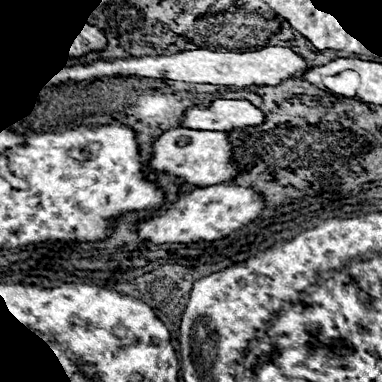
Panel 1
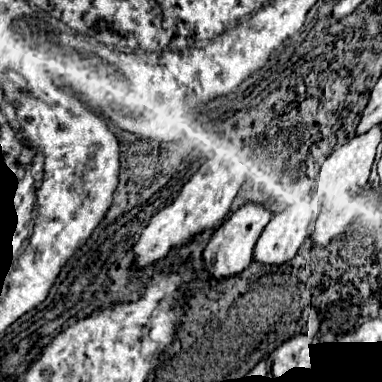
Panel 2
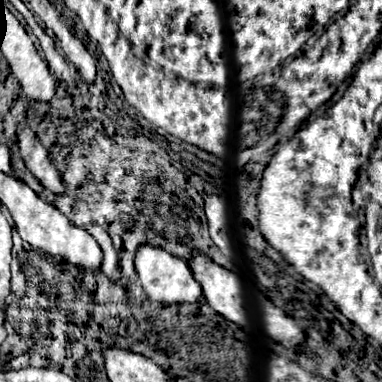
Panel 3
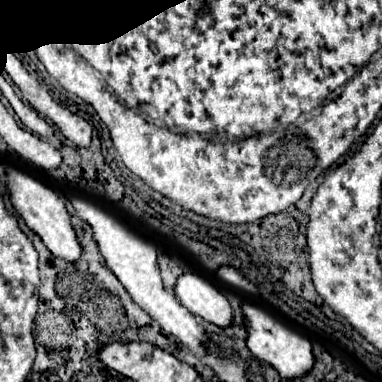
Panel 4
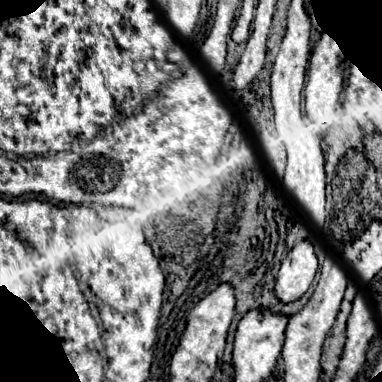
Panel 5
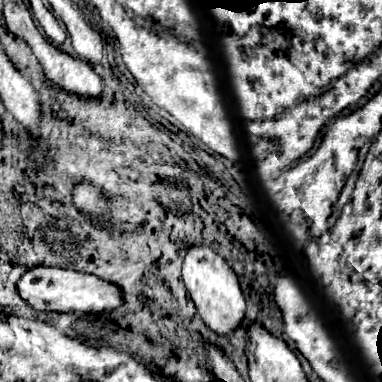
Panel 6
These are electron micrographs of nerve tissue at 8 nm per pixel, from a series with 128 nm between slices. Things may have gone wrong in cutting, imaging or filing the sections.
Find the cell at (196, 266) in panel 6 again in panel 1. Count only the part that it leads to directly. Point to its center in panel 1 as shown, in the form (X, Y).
(220, 115)

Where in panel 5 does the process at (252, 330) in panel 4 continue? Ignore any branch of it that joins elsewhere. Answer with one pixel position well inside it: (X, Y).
(260, 335)

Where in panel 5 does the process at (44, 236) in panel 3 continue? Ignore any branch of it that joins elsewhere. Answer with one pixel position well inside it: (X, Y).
(324, 87)

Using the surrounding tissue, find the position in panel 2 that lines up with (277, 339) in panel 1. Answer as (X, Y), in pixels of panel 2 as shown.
(137, 28)

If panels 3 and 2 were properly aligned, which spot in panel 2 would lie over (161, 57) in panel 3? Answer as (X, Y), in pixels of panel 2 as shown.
(237, 24)

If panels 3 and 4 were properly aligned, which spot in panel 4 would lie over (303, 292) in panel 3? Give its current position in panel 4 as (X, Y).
(349, 325)

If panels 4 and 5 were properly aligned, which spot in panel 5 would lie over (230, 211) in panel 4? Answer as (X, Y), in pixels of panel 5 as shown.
(172, 179)

